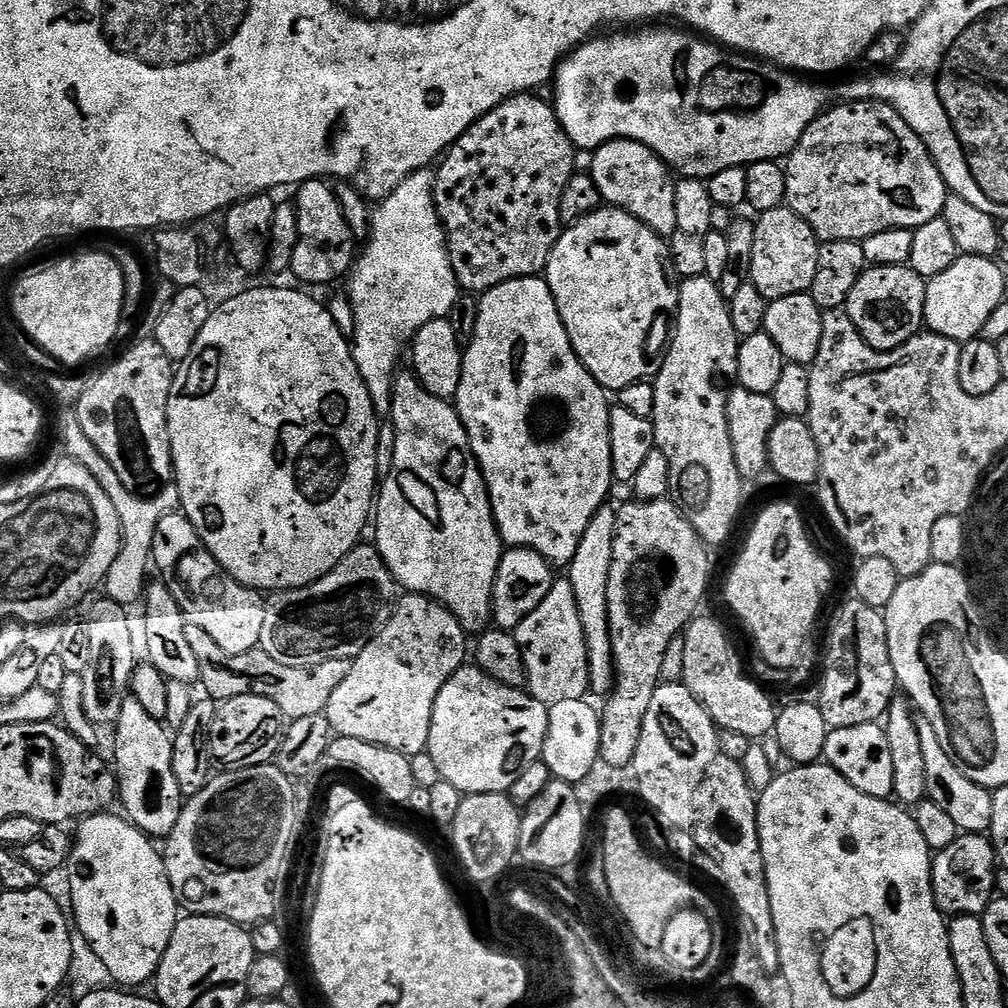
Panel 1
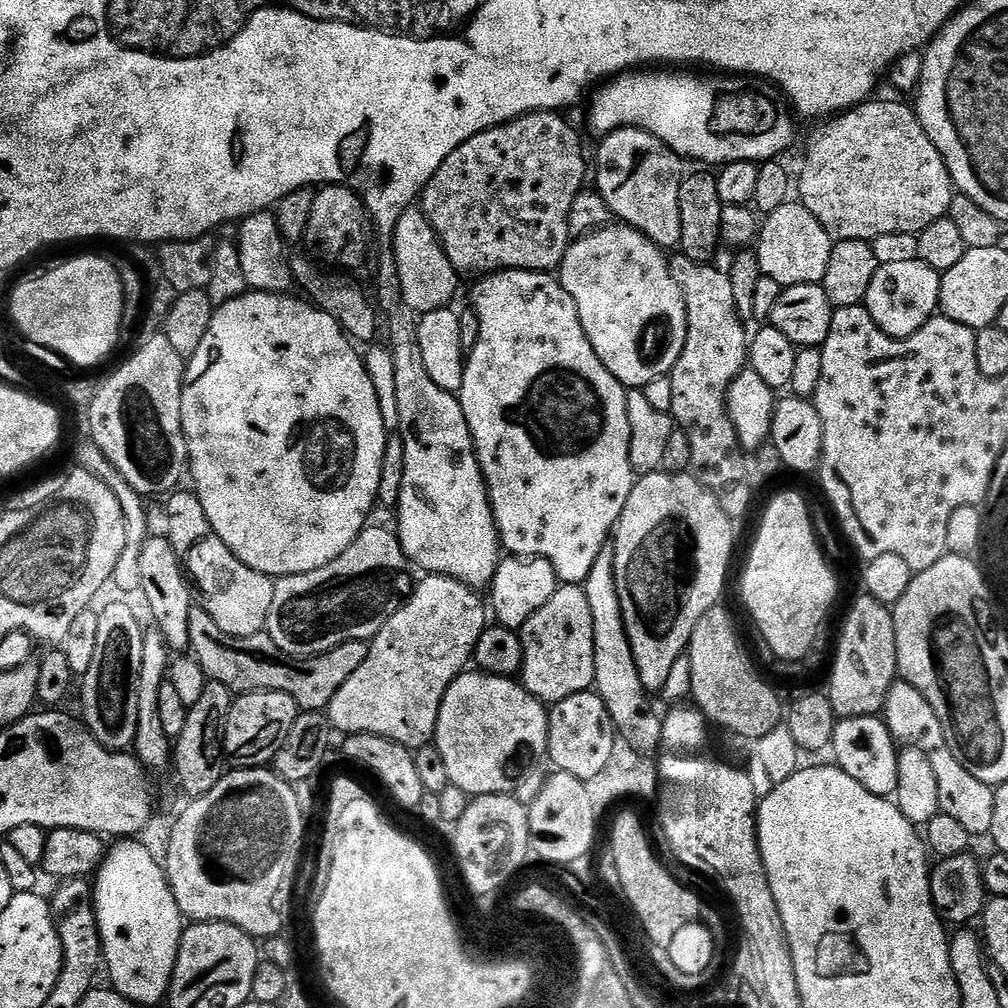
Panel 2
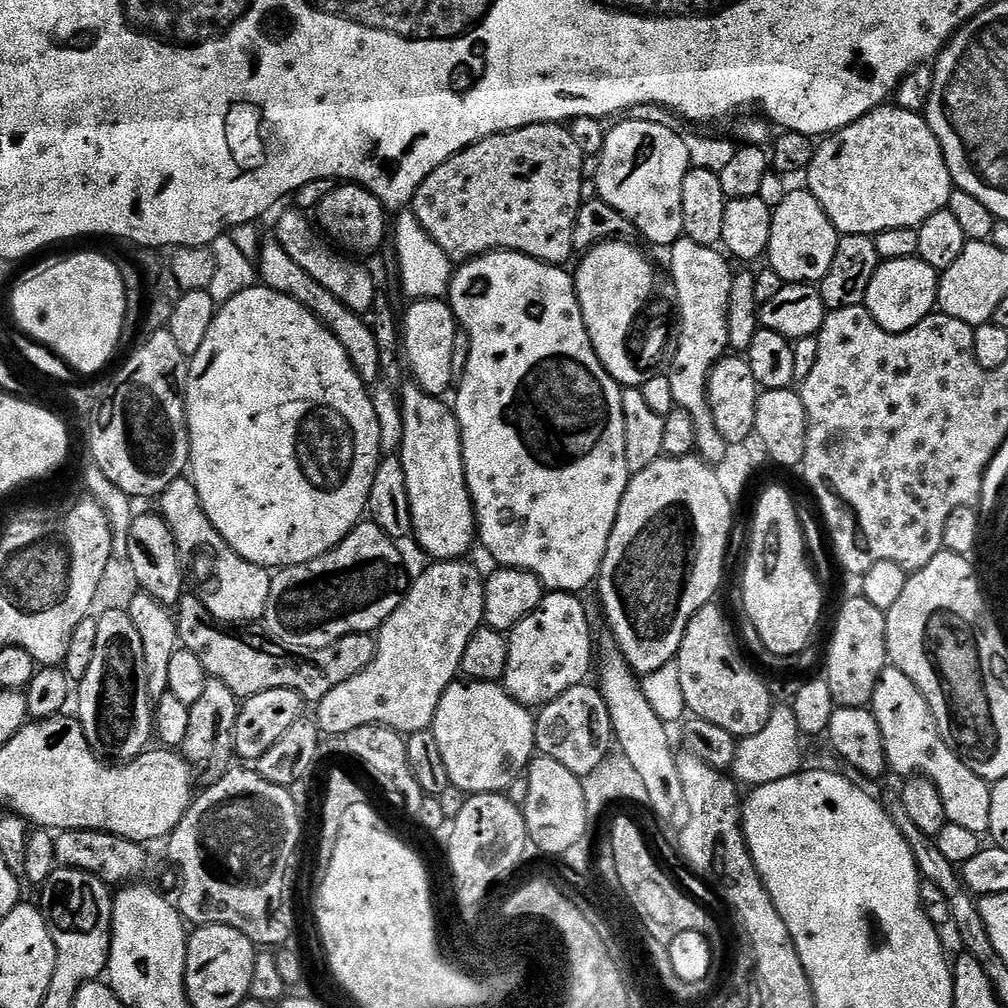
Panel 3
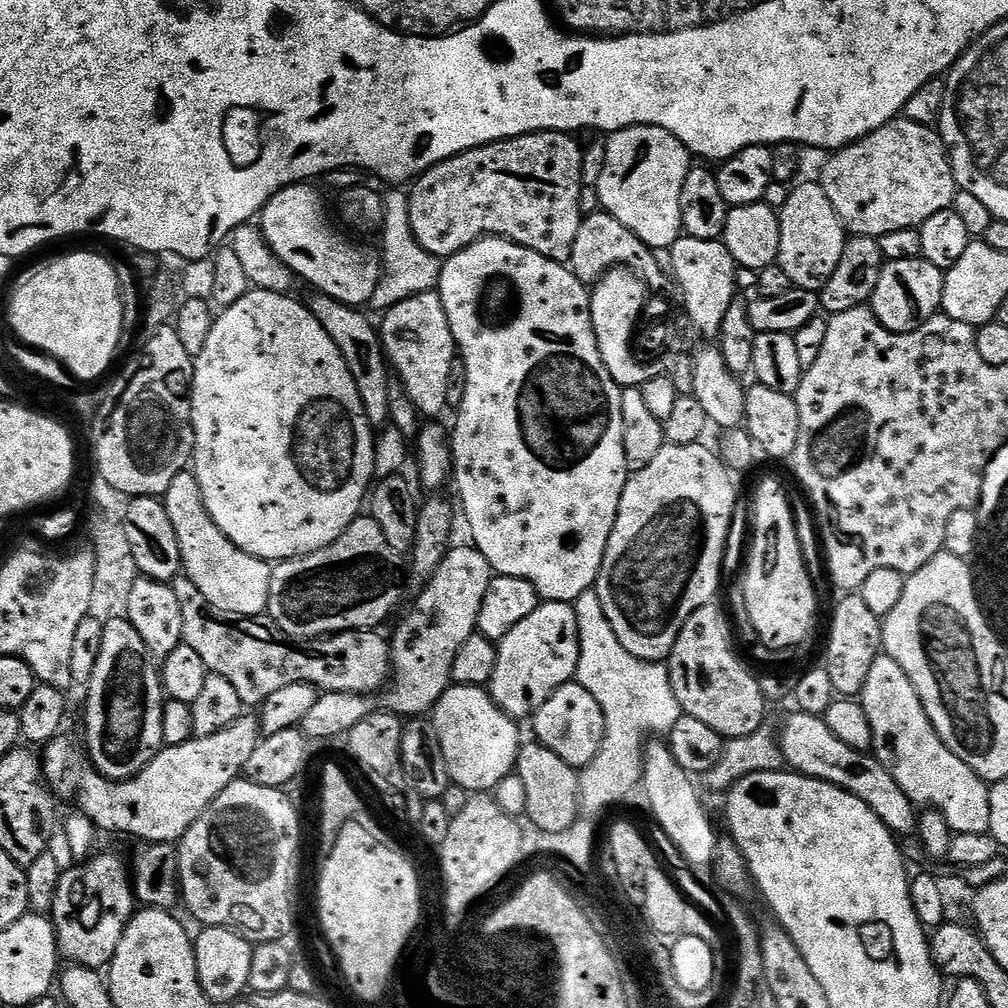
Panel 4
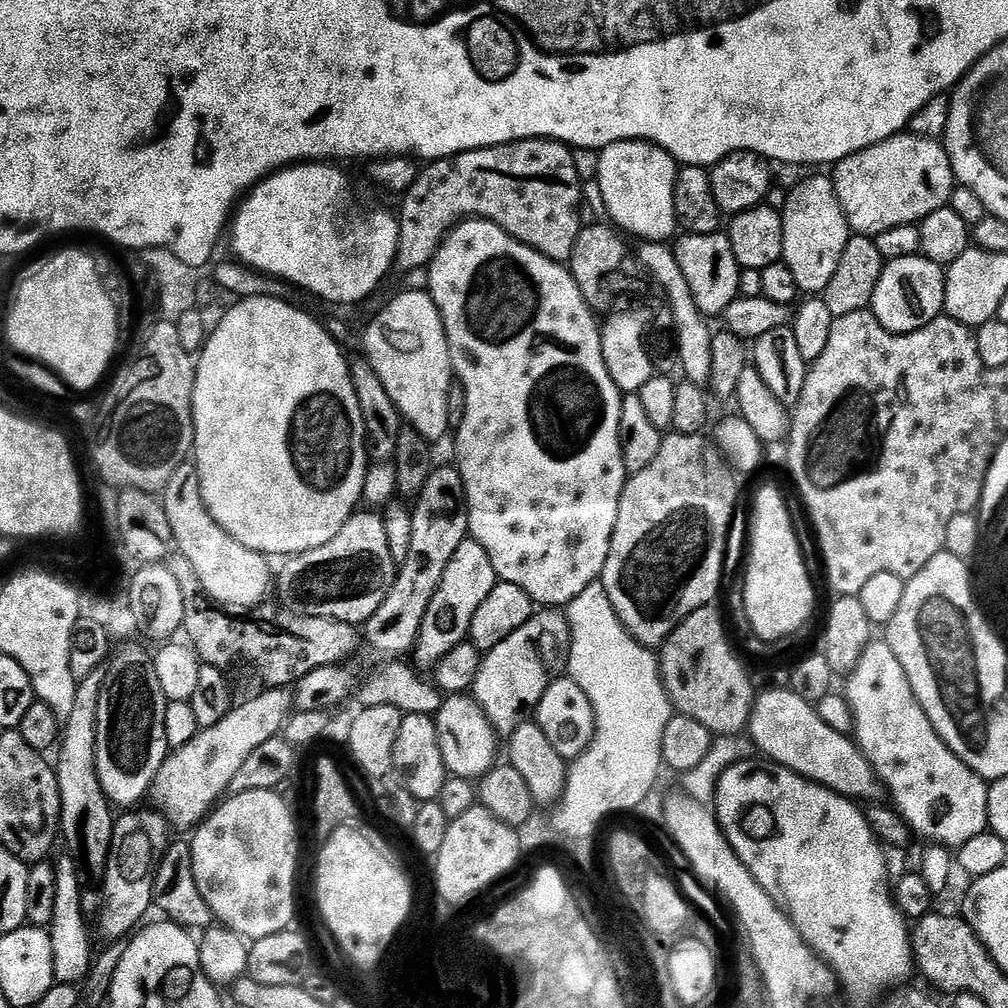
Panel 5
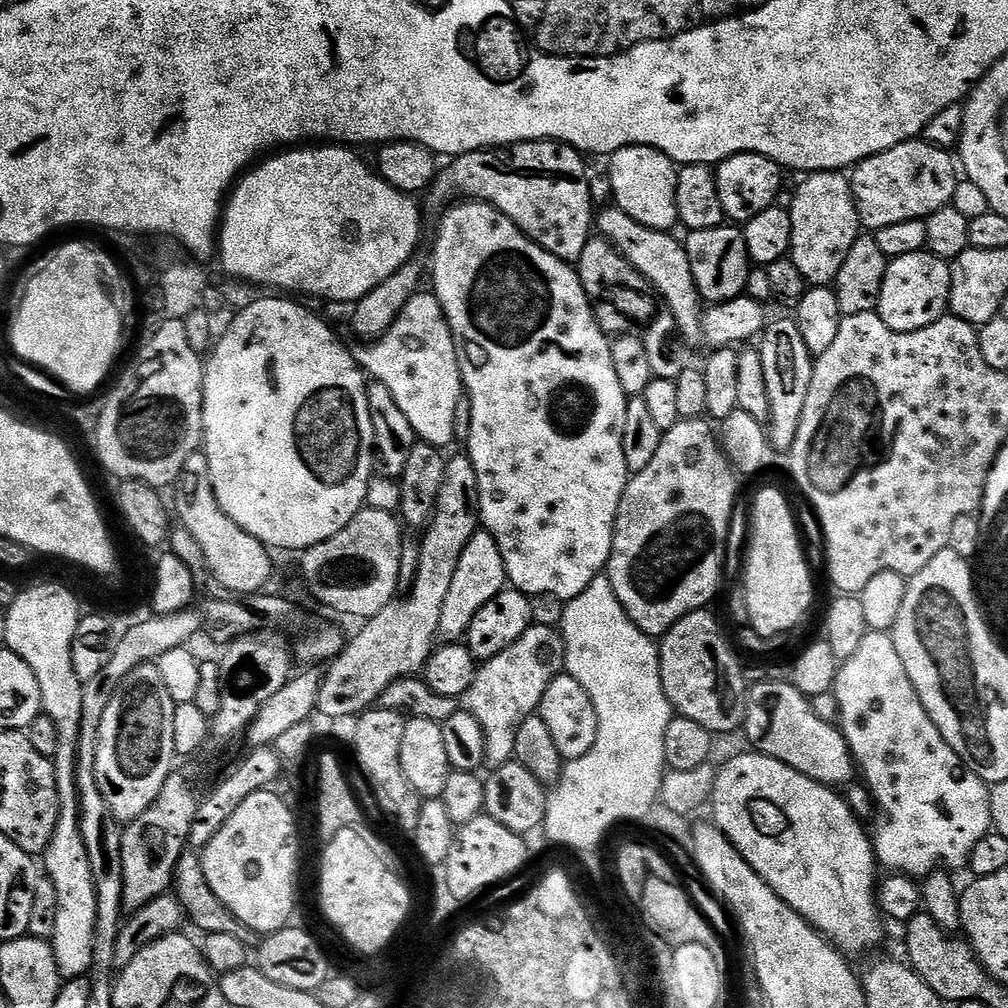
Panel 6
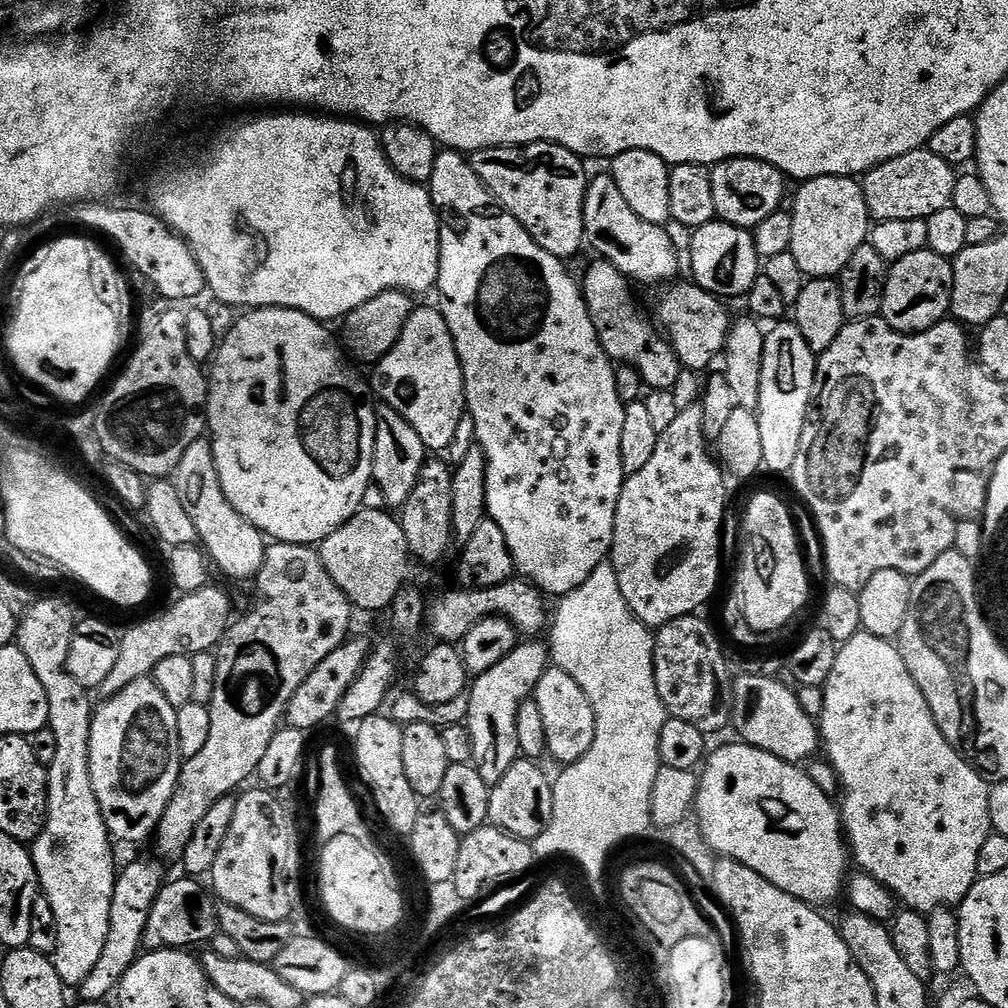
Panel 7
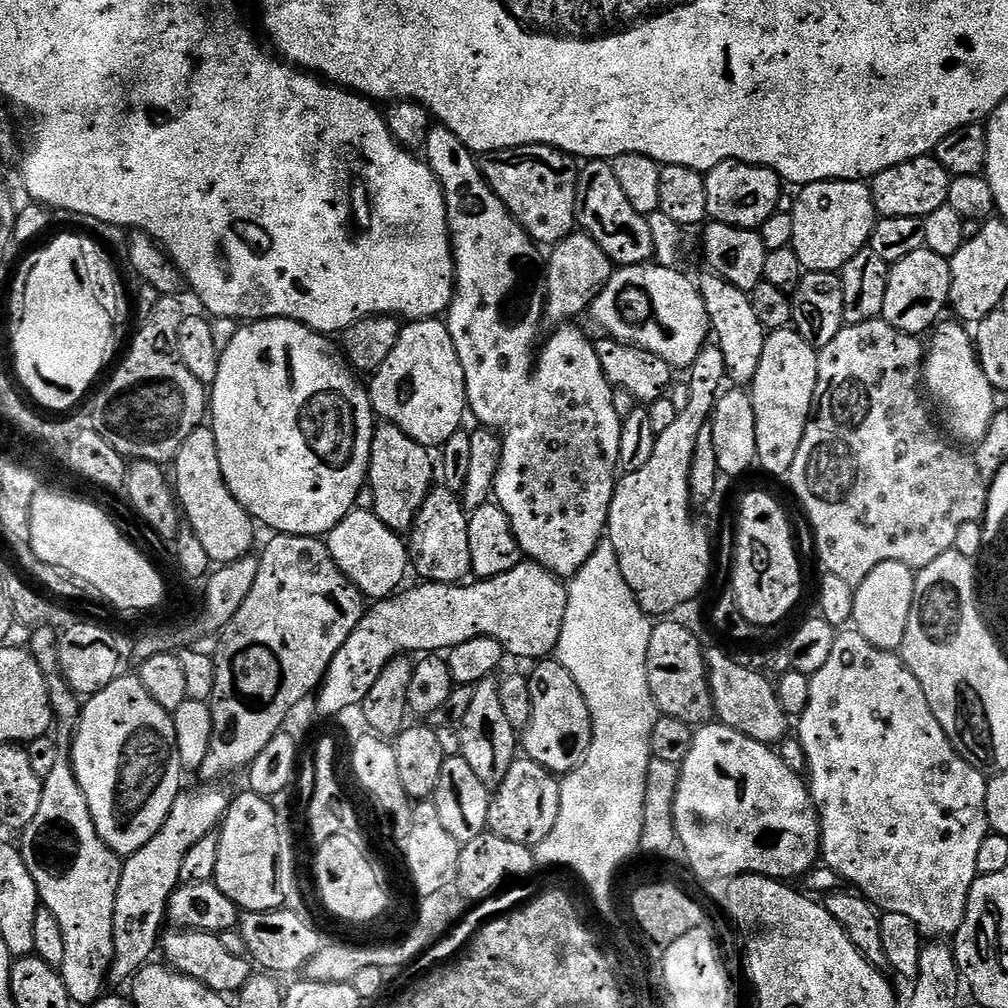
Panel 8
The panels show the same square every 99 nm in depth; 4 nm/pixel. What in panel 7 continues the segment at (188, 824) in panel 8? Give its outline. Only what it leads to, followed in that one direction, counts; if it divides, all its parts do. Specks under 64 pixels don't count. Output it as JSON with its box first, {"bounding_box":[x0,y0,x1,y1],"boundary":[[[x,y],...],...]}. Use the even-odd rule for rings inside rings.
{"bounding_box":[78,862,162,1002],"boundary":[[[136,862],[128,865],[117,875],[114,898],[111,900],[110,931],[102,950],[102,957],[86,979],[78,986],[82,1002],[106,1000],[106,996],[117,989],[121,978],[131,964],[139,957],[146,924],[153,904],[162,887],[162,870],[150,862]]]}

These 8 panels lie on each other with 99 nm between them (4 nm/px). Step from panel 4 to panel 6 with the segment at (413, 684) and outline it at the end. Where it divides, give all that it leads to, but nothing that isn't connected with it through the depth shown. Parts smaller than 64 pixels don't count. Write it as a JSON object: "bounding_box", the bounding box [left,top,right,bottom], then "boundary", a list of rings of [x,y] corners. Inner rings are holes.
{"bounding_box":[439,530,508,642],"boundary":[[[478,530],[466,542],[466,550],[462,550],[462,558],[458,558],[458,570],[454,570],[454,582],[446,594],[446,602],[442,605],[442,622],[439,639],[444,642],[460,642],[467,637],[470,622],[474,622],[474,614],[505,591],[508,584],[506,566],[502,562],[502,550],[498,550],[498,542],[492,535]]]}

